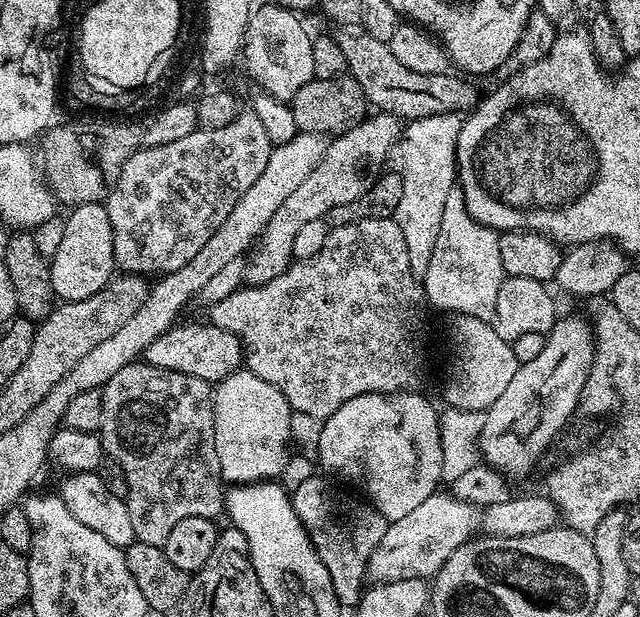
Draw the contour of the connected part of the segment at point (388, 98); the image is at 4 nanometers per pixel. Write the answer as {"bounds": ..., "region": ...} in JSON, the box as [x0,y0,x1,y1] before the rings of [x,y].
{"bounds":[334,30,481,121],"region":[[[339,30],[334,33],[334,38],[337,46],[341,46],[341,54],[345,54],[347,72],[361,86],[368,105],[379,112],[398,116],[400,121],[429,118],[430,115],[443,115],[446,112],[466,114],[481,99],[480,93],[475,93],[474,86],[466,84],[462,75],[451,76],[447,72],[417,74],[415,70],[409,70],[409,66],[393,58],[390,44],[369,38],[367,32]]]}

